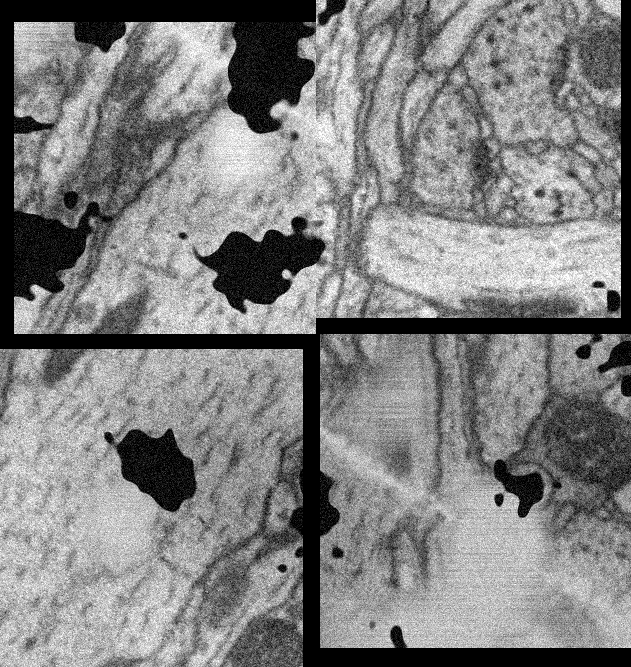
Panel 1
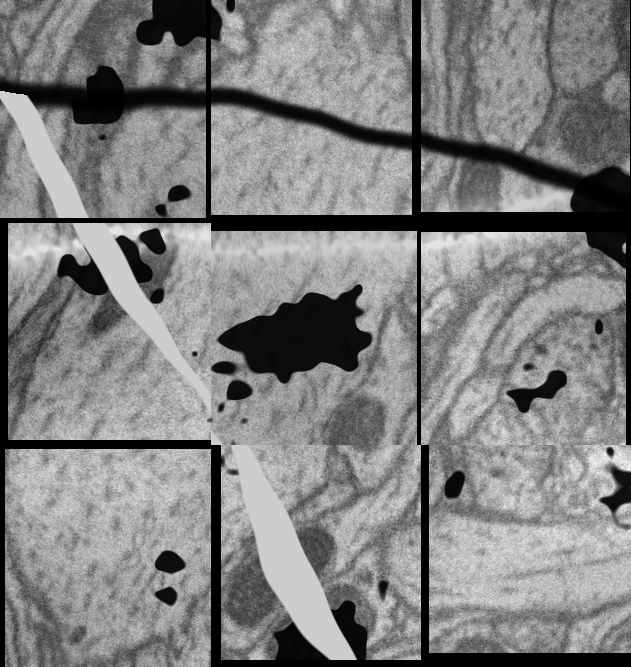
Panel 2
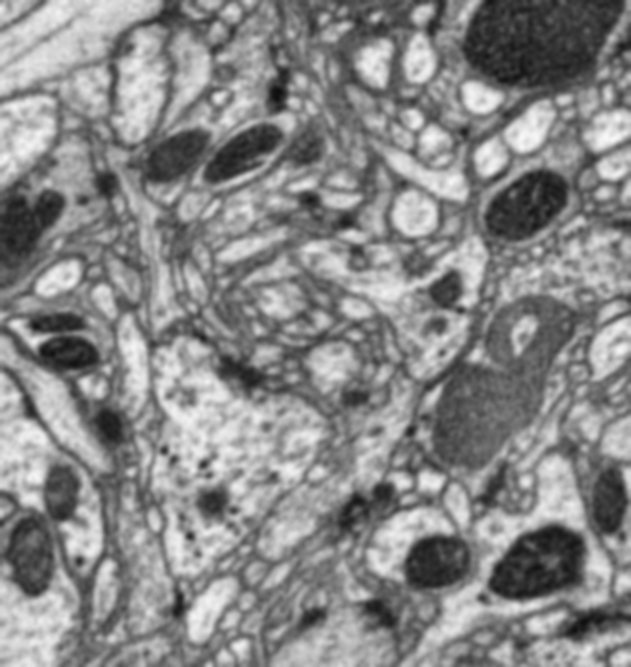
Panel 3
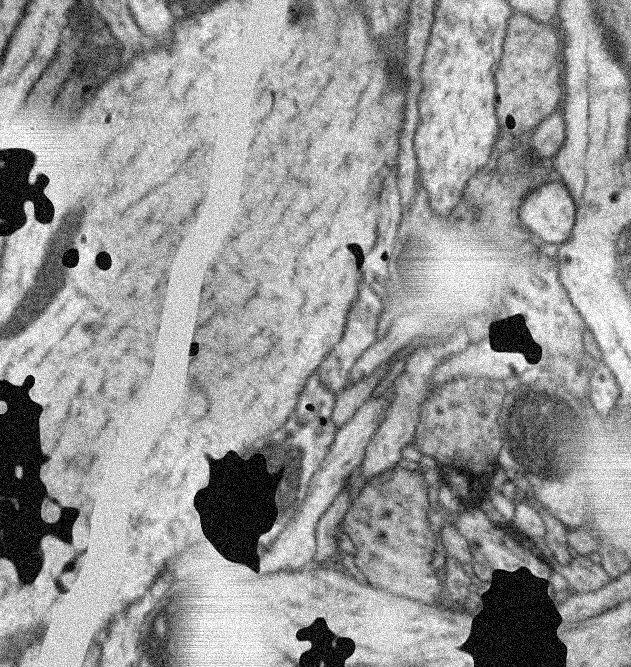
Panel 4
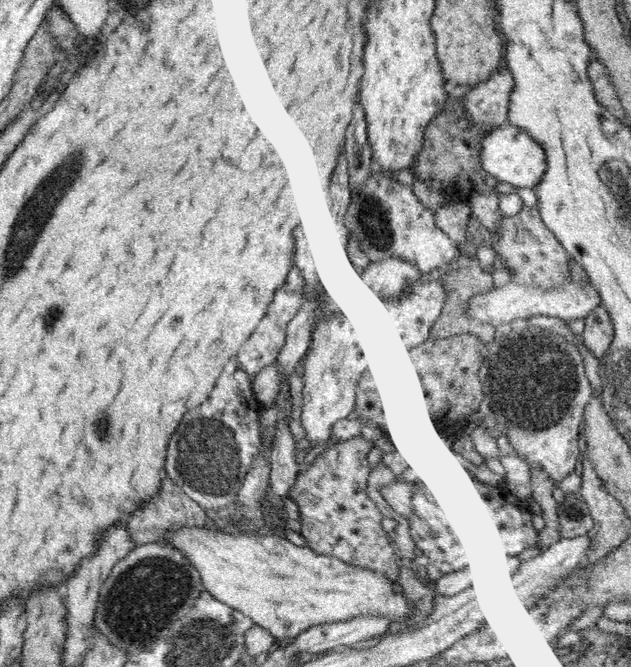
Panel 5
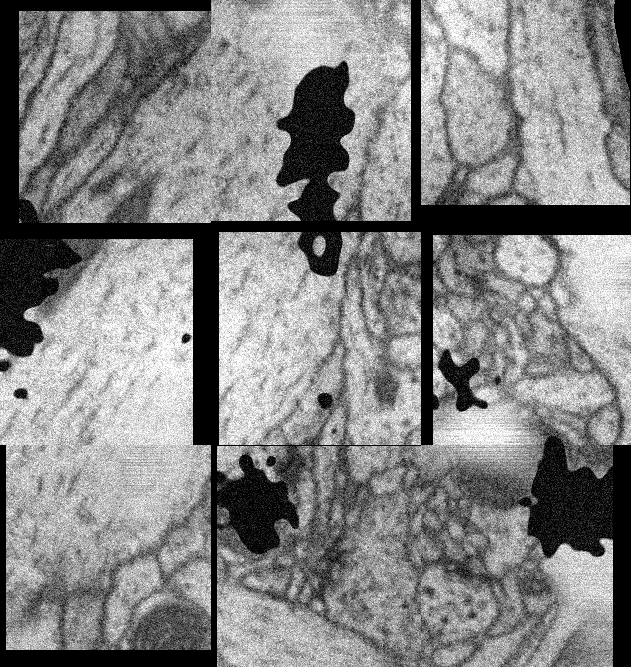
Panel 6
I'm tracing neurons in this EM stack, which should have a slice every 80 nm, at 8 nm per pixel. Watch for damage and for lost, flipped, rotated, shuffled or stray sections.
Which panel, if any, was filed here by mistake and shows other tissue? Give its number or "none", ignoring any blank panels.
3

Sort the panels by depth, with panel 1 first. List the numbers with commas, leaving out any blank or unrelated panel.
1, 2, 4, 5, 6

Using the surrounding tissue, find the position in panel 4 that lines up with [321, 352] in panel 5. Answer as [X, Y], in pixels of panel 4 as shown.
[394, 375]

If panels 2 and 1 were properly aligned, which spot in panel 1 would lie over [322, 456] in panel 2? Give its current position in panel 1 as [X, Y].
[259, 493]

